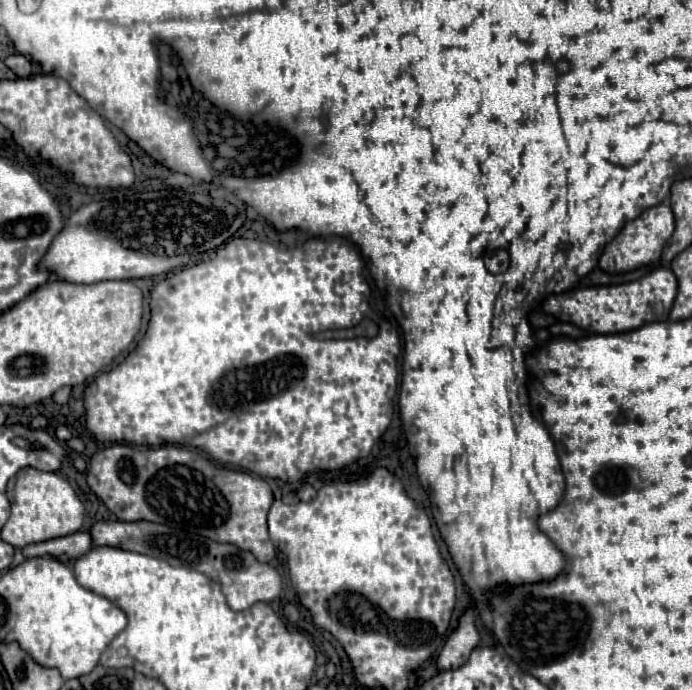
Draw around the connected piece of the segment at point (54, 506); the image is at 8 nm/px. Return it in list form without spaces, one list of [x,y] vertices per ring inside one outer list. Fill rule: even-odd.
[[[22,468],[16,474],[12,514],[2,528],[2,540],[24,548],[34,542],[44,542],[60,536],[74,534],[84,524],[84,504],[78,500],[72,486],[58,473],[40,472],[36,468]]]

